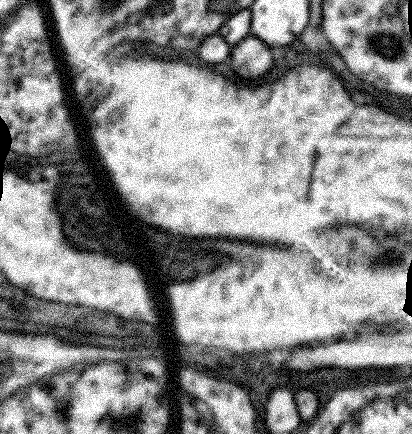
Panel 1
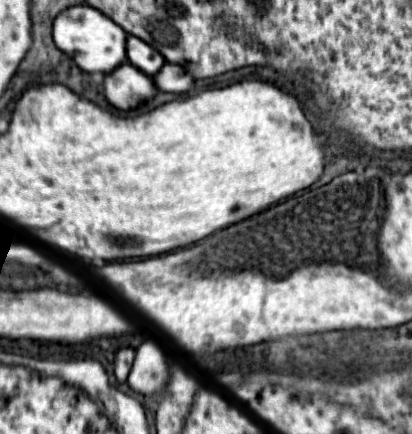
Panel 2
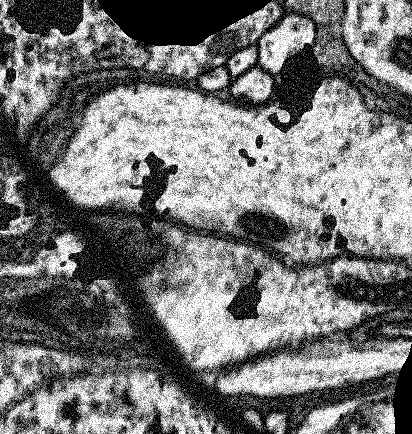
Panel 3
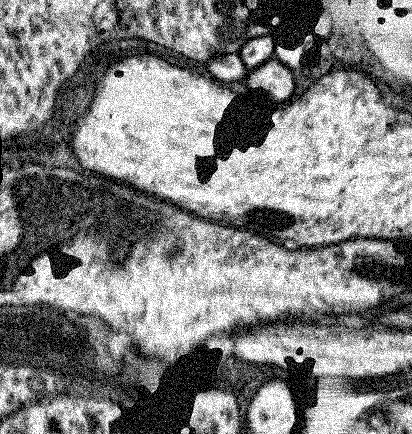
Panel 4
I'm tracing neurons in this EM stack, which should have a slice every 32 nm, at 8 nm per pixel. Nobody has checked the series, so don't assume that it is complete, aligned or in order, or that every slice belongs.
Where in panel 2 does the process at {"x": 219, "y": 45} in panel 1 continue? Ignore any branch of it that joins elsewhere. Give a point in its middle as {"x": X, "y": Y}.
{"x": 170, "y": 78}

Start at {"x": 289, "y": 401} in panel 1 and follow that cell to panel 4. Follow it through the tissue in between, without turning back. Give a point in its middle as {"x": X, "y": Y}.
{"x": 270, "y": 416}

